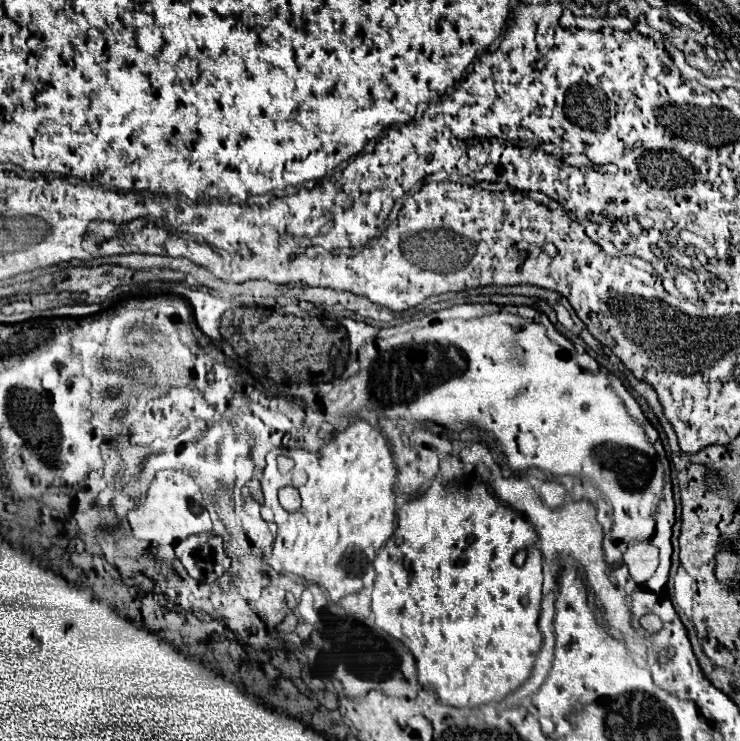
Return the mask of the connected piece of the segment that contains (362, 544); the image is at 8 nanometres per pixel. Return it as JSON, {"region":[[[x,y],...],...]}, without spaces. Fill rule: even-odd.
{"region":[[[354,420],[346,430],[338,432],[328,444],[324,444],[318,452],[306,450],[290,450],[286,454],[294,460],[294,468],[288,474],[282,474],[276,466],[276,452],[266,456],[266,470],[262,476],[262,492],[264,492],[264,510],[262,518],[266,522],[274,522],[278,526],[278,534],[274,538],[272,550],[264,554],[264,562],[270,564],[276,572],[292,574],[300,580],[316,584],[330,594],[332,602],[338,602],[342,596],[350,594],[356,588],[366,588],[372,584],[374,568],[372,562],[376,552],[384,546],[384,542],[394,532],[396,520],[396,466],[390,452],[390,446],[380,430],[370,426],[364,420]],[[294,484],[302,496],[302,508],[298,512],[286,512],[278,504],[278,488]]]}

